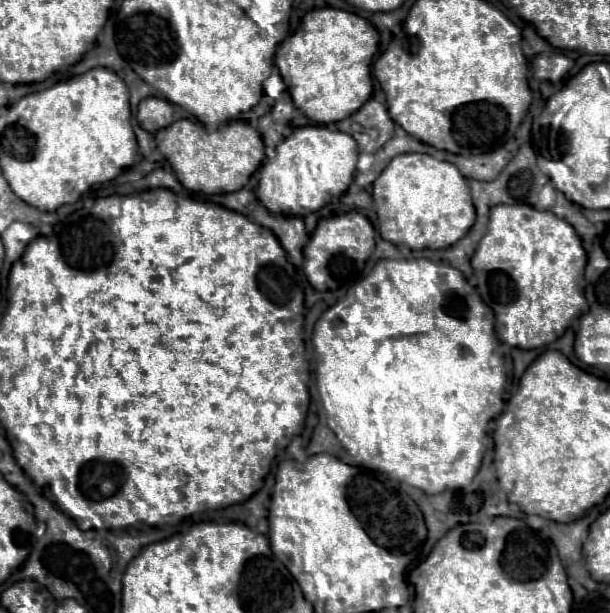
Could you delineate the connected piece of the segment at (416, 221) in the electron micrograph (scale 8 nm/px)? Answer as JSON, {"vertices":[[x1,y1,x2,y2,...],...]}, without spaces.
{"vertices":[[423,153,397,155,372,185,379,235,411,249,445,249,457,243,475,223,467,179,453,163]]}

